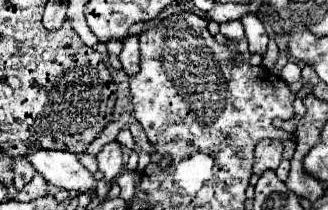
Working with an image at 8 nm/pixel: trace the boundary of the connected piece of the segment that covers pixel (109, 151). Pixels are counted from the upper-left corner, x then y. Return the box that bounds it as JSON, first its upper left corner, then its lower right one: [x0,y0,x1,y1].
[97,141,123,181]

